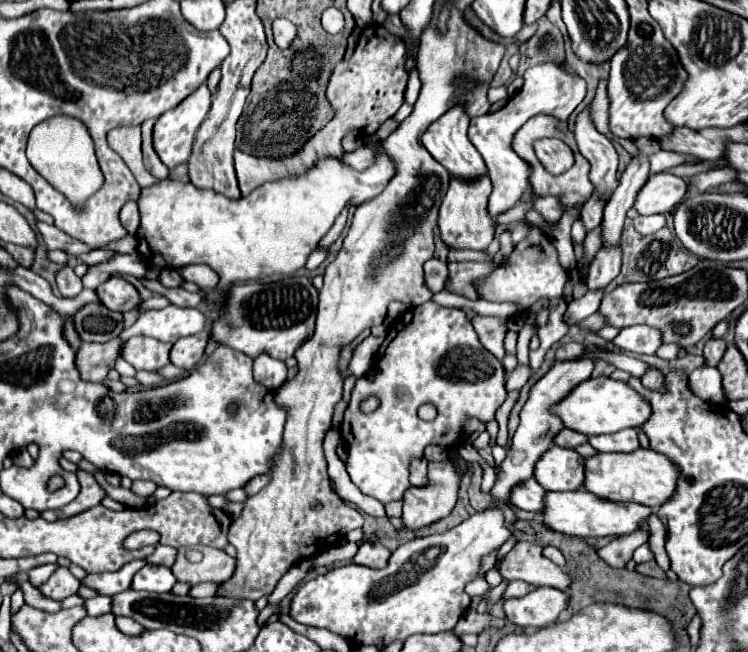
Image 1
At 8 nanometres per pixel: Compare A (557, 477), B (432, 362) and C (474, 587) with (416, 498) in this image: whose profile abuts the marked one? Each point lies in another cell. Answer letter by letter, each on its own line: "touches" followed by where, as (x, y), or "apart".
A: apart
B: touches (405, 491)
C: apart

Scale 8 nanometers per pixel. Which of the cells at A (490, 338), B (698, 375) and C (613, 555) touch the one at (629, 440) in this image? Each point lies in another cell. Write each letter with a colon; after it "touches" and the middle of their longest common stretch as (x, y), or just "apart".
A: apart
B: apart
C: apart

